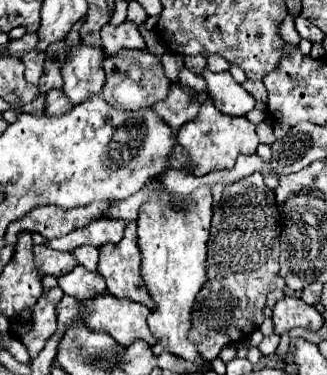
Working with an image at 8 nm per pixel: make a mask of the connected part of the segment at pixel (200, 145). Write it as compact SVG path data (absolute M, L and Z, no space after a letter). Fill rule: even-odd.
M208 97L204 101L204 105L200 107L196 119L192 119L180 127L178 143L190 153L190 157L194 161L194 169L190 173L200 177L200 175L206 175L214 169L232 169L238 155L256 153L256 147L260 141L258 141L254 123L250 123L246 117L230 117L230 115L220 113L212 105L212 99Z

